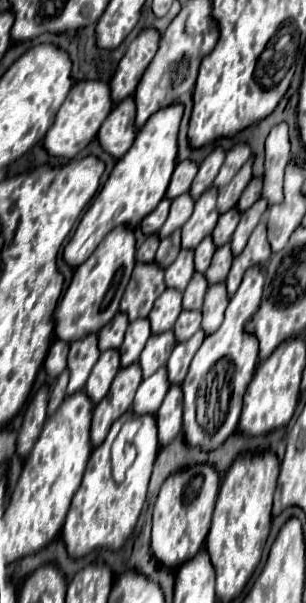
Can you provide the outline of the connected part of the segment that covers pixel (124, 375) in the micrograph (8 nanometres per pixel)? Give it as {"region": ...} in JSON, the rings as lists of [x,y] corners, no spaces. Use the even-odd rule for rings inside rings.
{"region":[[[137,363],[119,369],[117,379],[113,379],[113,387],[109,389],[109,395],[93,409],[93,425],[91,425],[91,443],[93,447],[101,445],[105,435],[109,433],[109,427],[115,419],[119,419],[133,403],[133,395],[143,381],[141,369]]]}

